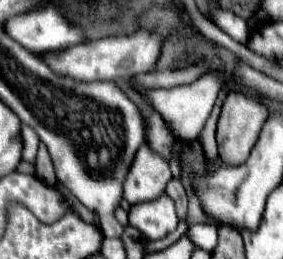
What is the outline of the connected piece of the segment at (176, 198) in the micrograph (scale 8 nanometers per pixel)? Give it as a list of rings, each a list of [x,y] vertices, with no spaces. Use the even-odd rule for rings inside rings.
[[[172,179],[172,181],[168,181],[168,185],[166,185],[166,195],[170,195],[170,199],[174,201],[174,205],[176,205],[176,211],[178,211],[178,215],[186,215],[186,191],[184,191],[184,187],[182,187],[182,183],[180,181],[176,181],[176,179]]]

